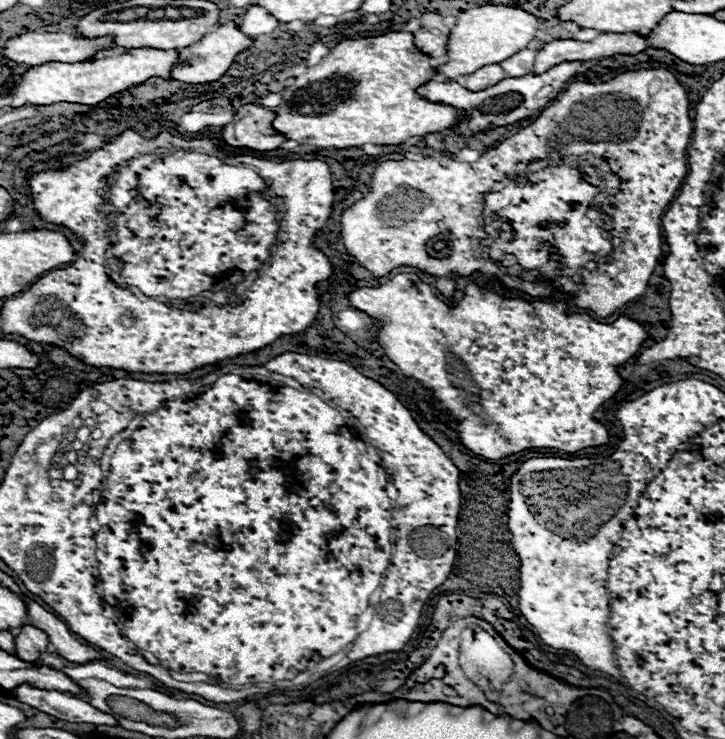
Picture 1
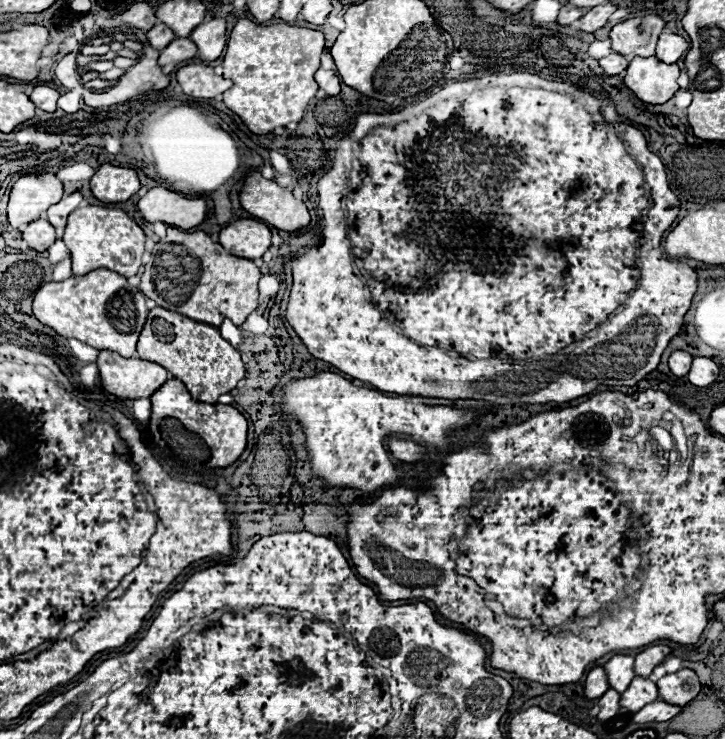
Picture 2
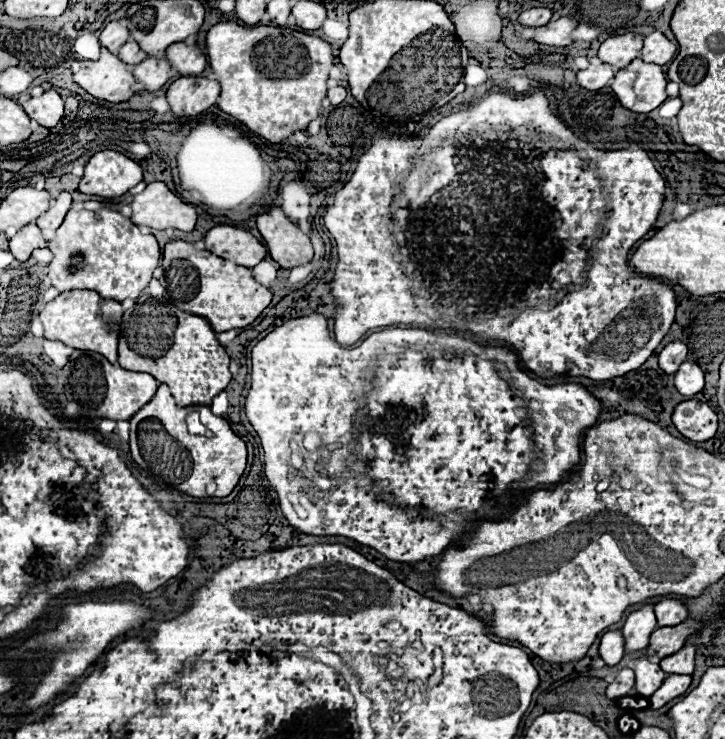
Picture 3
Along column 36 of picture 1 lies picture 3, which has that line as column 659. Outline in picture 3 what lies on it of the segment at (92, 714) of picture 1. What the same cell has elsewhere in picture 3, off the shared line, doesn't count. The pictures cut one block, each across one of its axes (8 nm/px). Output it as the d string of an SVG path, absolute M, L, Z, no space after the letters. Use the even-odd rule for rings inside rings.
M670 674L670 676L664 680L664 684L650 696L650 700L648 700L648 702L650 702L650 708L652 708L652 710L658 710L658 708L666 706L670 700L682 696L682 694L688 690L690 682L692 682L690 676Z

